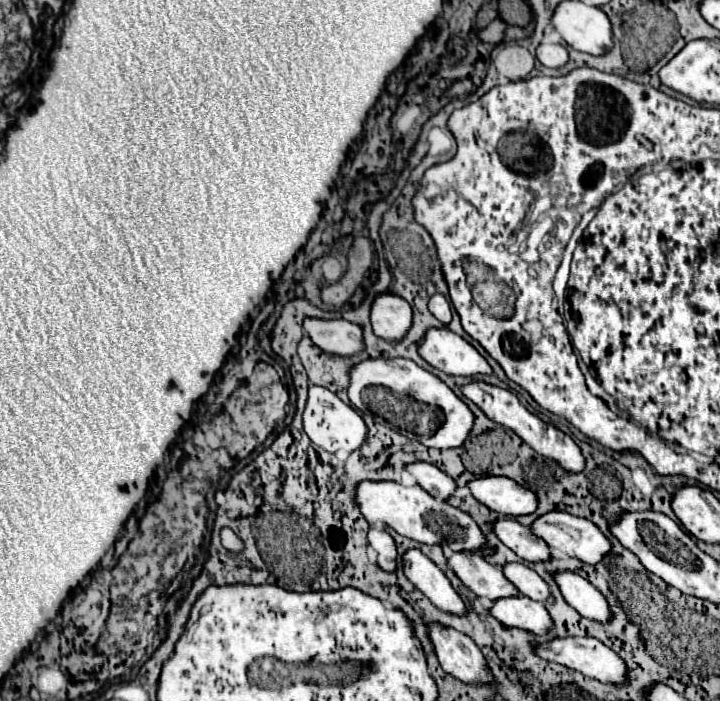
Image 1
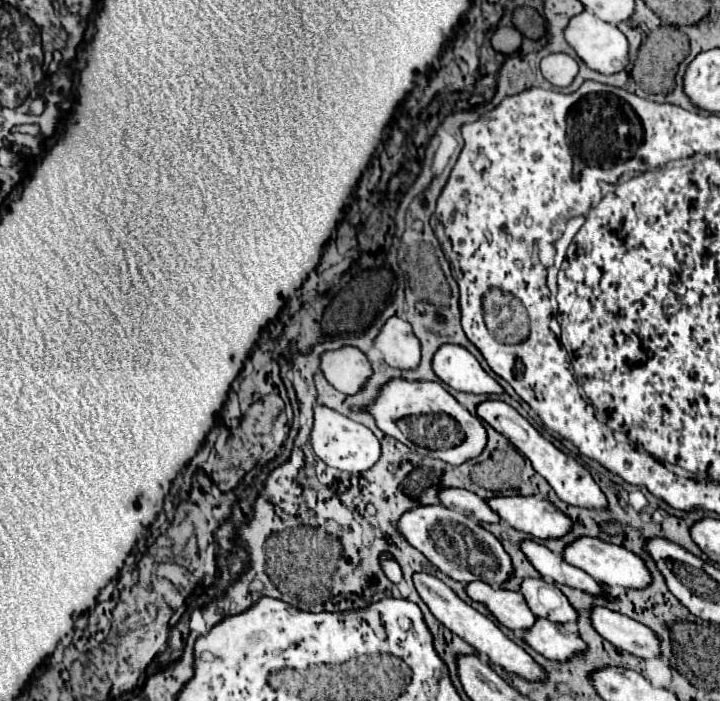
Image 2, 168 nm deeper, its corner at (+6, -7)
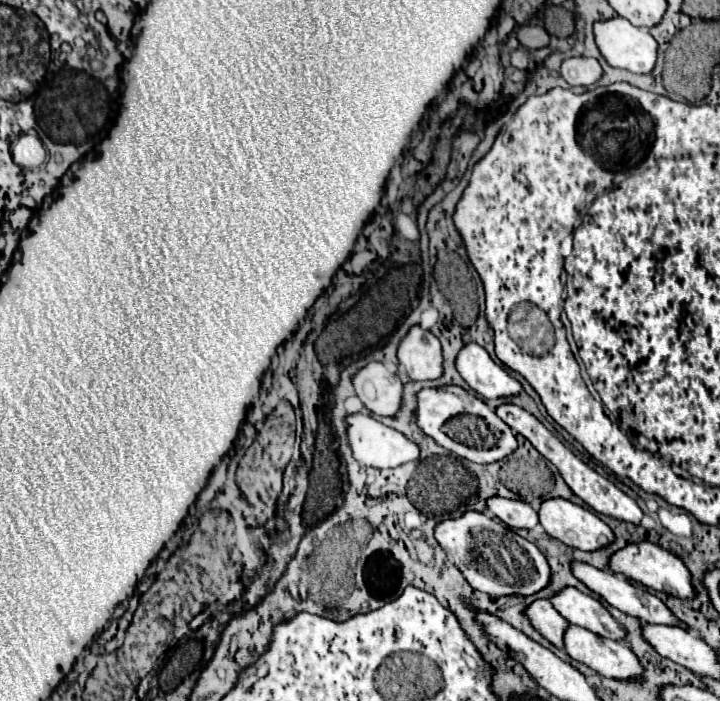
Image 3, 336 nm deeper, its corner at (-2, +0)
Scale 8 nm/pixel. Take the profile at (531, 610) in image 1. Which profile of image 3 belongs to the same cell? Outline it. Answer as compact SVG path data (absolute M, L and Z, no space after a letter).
M568 626L566 634L564 634L564 650L568 652L570 658L588 664L592 670L596 670L604 678L628 682L628 680L638 680L644 674L644 666L640 664L640 660L636 658L636 654L630 650L630 646L626 642L600 638L598 634L592 634L590 630L584 630L580 626Z

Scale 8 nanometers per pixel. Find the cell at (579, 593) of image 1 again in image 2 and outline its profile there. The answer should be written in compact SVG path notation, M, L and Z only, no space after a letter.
M600 605L592 607L588 613L592 617L592 627L596 633L600 633L600 637L606 641L612 641L612 645L618 649L642 659L658 657L658 639L646 625Z

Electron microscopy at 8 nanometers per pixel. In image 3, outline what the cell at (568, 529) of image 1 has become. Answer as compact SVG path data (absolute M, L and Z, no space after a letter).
M652 542L628 544L626 548L618 550L612 556L610 566L612 566L612 572L622 574L626 578L632 578L632 580L636 580L638 584L642 584L646 588L652 588L652 590L658 590L658 592L666 592L666 594L682 598L682 600L696 596L694 586L692 586L692 574L686 568L686 564L678 556L674 556L672 552L660 548L660 546L652 544Z

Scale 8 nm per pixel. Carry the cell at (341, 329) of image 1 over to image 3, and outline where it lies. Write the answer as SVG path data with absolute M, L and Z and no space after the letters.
M370 362L354 376L354 388L362 404L378 416L394 418L402 406L402 380L392 366Z

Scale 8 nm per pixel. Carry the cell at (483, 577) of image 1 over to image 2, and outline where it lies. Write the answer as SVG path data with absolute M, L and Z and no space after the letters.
M472 581L472 585L466 585L466 595L482 605L488 607L488 611L508 629L522 631L532 627L534 613L528 609L522 593L508 591L508 589L494 589L492 585L484 581Z

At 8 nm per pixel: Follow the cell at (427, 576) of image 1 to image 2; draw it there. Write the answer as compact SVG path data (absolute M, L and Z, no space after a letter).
M414 573L414 587L418 591L418 595L422 597L422 601L428 605L428 609L432 611L432 615L444 625L448 627L452 633L456 633L458 637L462 637L466 643L470 643L478 655L482 659L488 659L490 663L496 663L496 665L502 665L506 671L512 671L512 673L518 673L520 677L524 679L530 679L530 681L542 681L544 679L544 671L540 665L536 665L532 661L532 657L520 647L516 645L514 641L510 641L488 617L484 617L482 613L478 613L476 609L472 609L470 605L466 605L448 585L444 585L438 577L434 575L428 575L428 573Z

